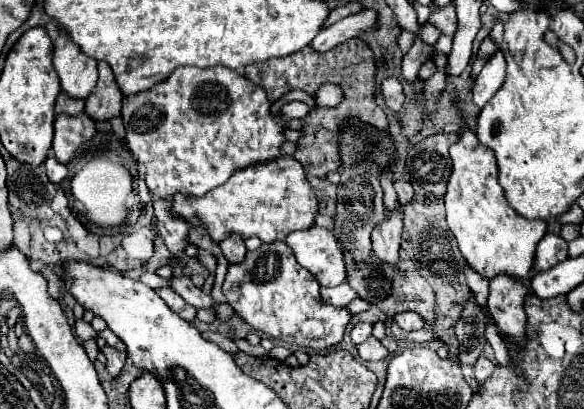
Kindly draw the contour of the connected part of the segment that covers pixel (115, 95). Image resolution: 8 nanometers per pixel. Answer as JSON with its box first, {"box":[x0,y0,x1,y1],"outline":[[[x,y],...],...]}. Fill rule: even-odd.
{"box":[84,61,124,121],"outline":[[[100,61],[98,73],[100,73],[98,83],[96,83],[94,91],[86,97],[86,109],[84,111],[96,121],[106,121],[106,119],[112,119],[120,113],[124,95],[122,95],[120,87],[116,85],[114,73],[108,67],[108,63]]]}

